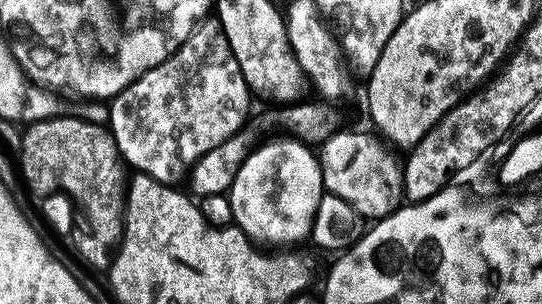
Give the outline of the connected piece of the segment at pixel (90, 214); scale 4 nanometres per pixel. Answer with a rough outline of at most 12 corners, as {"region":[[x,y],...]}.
{"region":[[68,114],[22,129],[38,215],[88,269],[123,238],[125,161]]}

